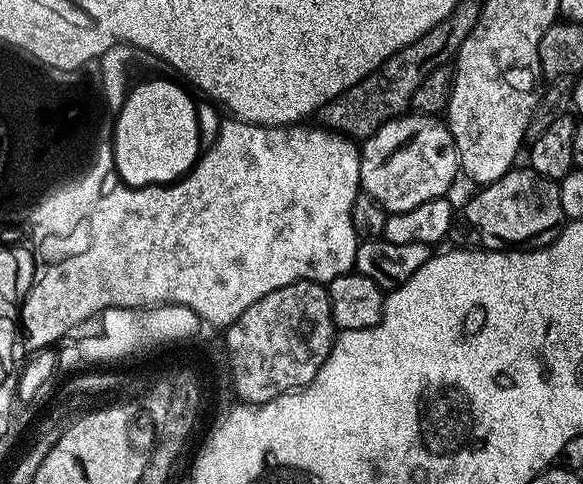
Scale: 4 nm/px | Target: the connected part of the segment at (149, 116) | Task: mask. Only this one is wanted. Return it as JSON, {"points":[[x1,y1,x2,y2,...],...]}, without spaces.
{"points":[[150,80,146,84,146,90,144,92,144,107,141,108,140,114,129,114,129,112,122,112,119,119,118,126,118,140,120,140,120,130,124,130,124,141,128,146,128,153,126,155,126,161,128,164,128,174,131,181,134,182,177,182,180,181,185,175,189,174,196,166,197,146,198,146,198,118,196,116,196,110,191,98,176,84,168,80]]}

